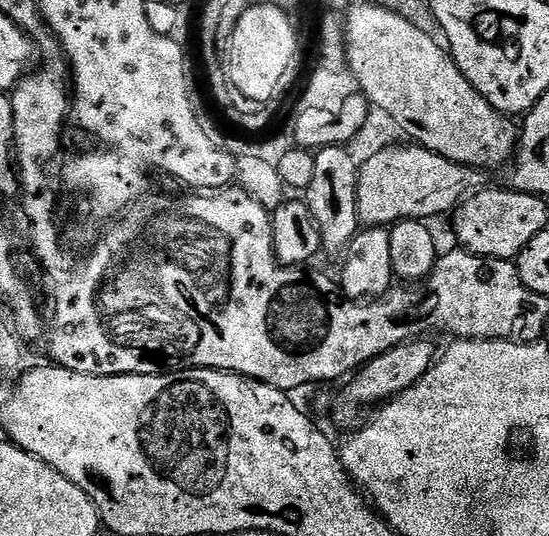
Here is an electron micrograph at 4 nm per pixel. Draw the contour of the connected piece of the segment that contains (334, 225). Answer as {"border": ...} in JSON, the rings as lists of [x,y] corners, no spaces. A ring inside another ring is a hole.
{"border":[[[347,146],[322,147],[315,152],[314,177],[310,180],[308,190],[302,195],[303,202],[308,204],[308,211],[316,222],[321,248],[332,255],[337,254],[336,256],[347,251],[361,226],[361,221],[357,217],[356,201],[358,159],[355,159],[348,150]]]}

